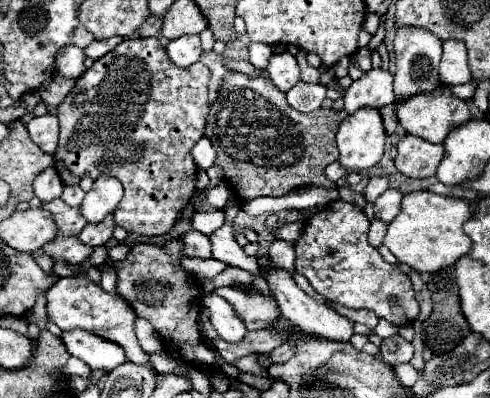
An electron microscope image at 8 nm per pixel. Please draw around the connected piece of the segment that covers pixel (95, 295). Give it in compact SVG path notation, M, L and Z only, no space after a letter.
M59 278L47 292L47 316L51 322L55 322L61 330L87 330L91 334L97 334L105 340L111 340L125 348L127 358L135 364L151 364L149 354L139 346L133 322L135 322L135 310L127 300L121 296L111 296L101 290L99 284L87 280L87 278Z

